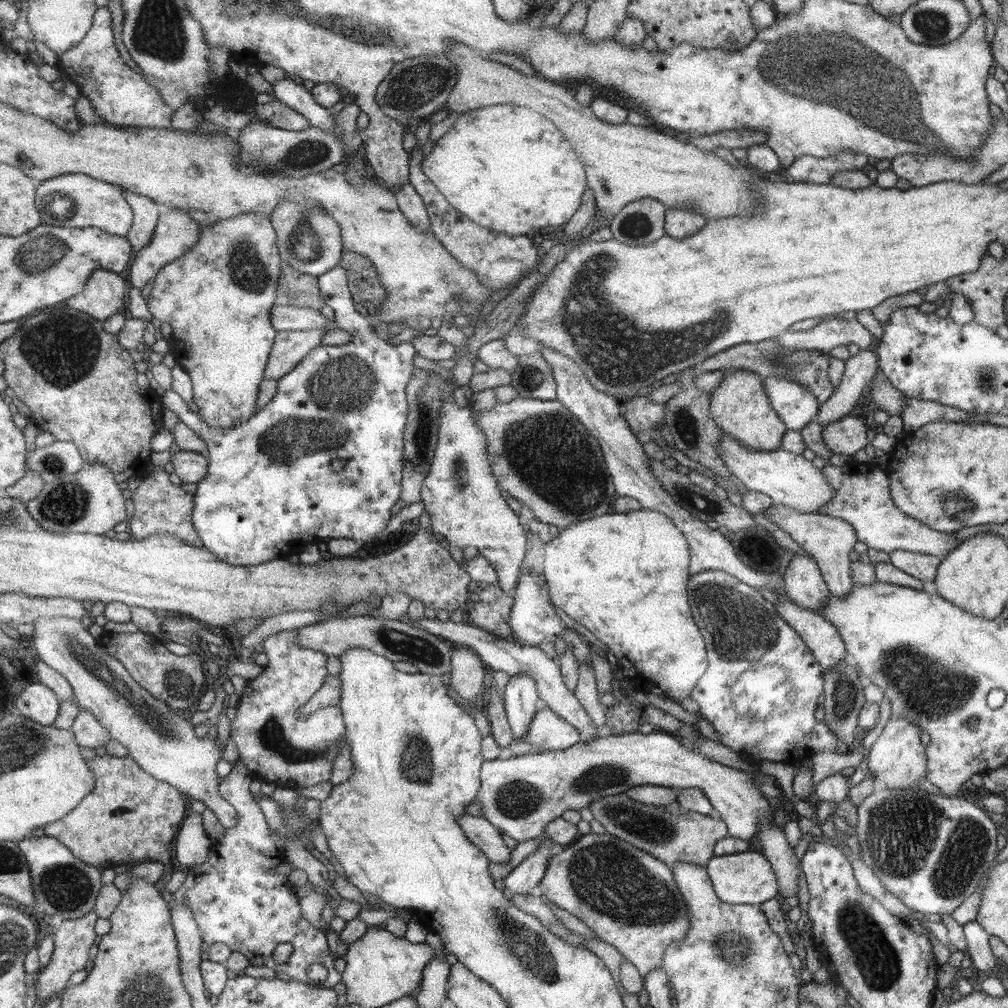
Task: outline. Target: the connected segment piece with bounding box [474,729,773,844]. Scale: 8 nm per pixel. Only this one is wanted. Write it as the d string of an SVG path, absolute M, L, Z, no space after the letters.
M658 729L643 734L633 732L615 736L594 736L587 742L577 741L565 750L543 750L528 752L521 756L498 760L495 756L491 761L485 761L480 767L481 786L475 800L481 809L482 817L493 826L500 835L508 836L518 843L531 839L538 839L547 828L550 821L559 818L564 811L579 812L593 801L601 797L624 794L633 786L651 784L673 790L697 788L697 791L707 798L714 815L725 824L728 837L747 842L749 838L757 838L761 822L773 820L769 818L767 800L759 793L754 778L762 774L737 771L723 763L707 760L703 755L697 756L683 748L677 740L667 736L667 732Z

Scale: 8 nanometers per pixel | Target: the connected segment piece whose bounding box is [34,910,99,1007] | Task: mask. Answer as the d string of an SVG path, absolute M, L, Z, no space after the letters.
M95 910L77 920L61 920L61 927L57 928L54 933L56 941L51 962L35 976L34 989L38 998L39 1007L48 1003L49 999L54 996L60 996L69 986L71 977L76 972L92 966L91 961L89 961L89 950L97 942L97 920L99 920L99 915Z

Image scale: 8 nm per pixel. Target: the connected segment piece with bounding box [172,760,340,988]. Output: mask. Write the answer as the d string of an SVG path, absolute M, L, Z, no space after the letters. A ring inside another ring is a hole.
M238 760L221 782L221 797L238 810L239 825L223 830L220 842L214 845L214 857L205 864L187 868L187 877L173 893L172 899L191 908L201 927L204 942L209 946L225 943L233 951L242 953L249 964L284 972L291 980L306 985L312 984L307 978L307 968L311 964L320 964L327 971L327 976L319 984L312 985L332 988L340 981L340 974L333 968L333 958L329 956L325 936L299 914L297 900L289 892L285 875L271 872L271 866L283 862L283 856L267 830L264 810L261 810L251 791L251 775L245 762ZM281 942L291 944L293 951L286 962L278 964L271 954Z

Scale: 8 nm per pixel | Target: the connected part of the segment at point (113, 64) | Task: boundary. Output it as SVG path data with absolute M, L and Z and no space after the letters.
M98 7L92 29L79 46L58 56L57 68L61 70L96 106L96 111L107 122L115 126L140 128L173 128L171 116L173 108L158 89L153 88L141 74L131 70L115 44L113 13L107 7Z

